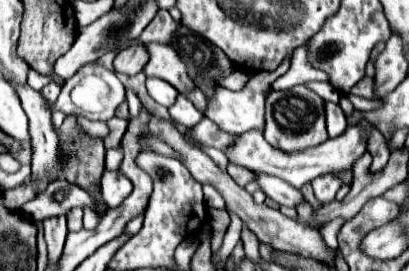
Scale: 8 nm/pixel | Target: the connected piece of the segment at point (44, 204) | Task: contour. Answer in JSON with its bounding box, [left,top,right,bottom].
[21,178,95,222]

